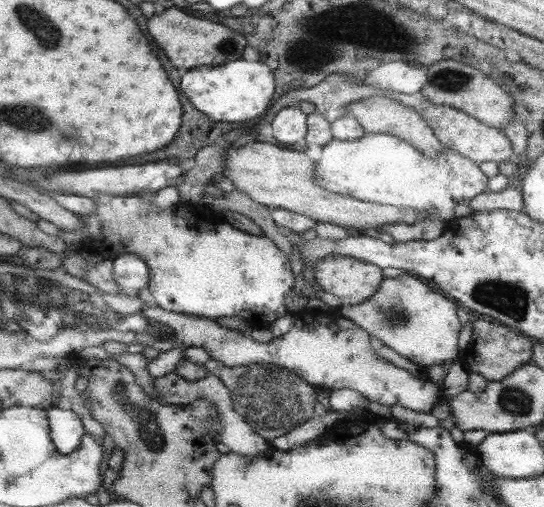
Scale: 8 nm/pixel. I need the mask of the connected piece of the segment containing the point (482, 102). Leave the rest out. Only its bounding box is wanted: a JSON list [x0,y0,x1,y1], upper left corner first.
[420,61,516,129]

